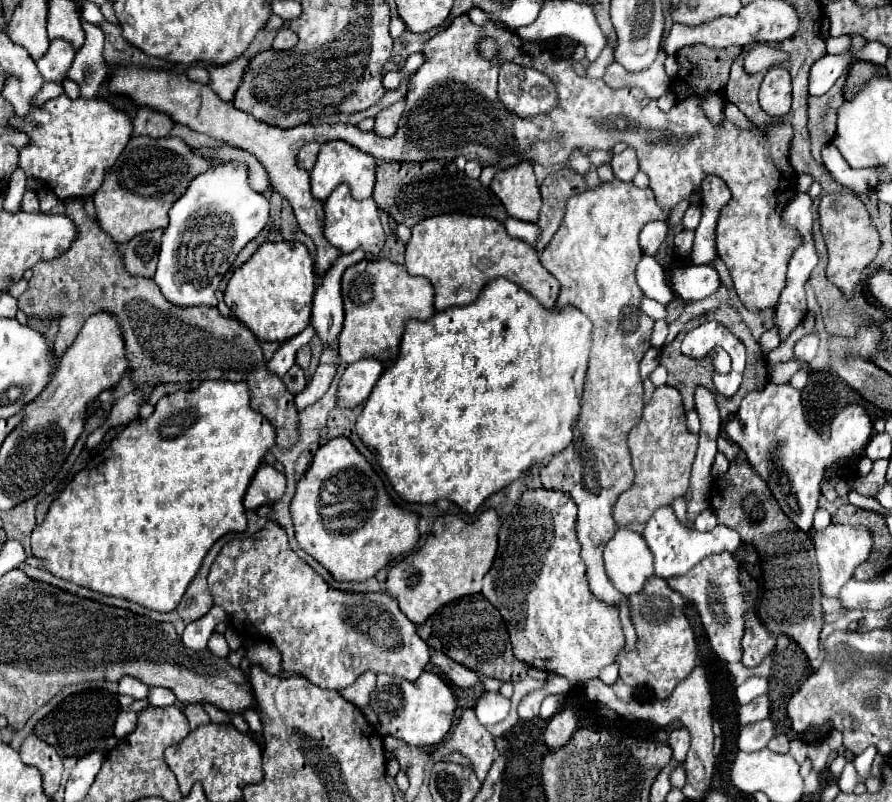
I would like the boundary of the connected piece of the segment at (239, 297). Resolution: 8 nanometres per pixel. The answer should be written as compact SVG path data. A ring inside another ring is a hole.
M267 242L257 248L257 252L233 272L225 288L225 304L231 308L235 320L247 326L259 342L287 342L297 336L311 318L311 300L315 294L315 268L313 260L303 244L287 242Z

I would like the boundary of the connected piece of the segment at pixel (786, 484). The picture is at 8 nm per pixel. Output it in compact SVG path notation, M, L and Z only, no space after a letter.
M773 382L759 392L749 392L741 402L737 418L727 424L727 436L741 446L751 466L767 480L783 512L803 532L811 530L813 514L819 508L819 486L825 478L823 470L839 458L857 456L865 448L871 430L873 426L863 406L847 406L831 422L831 438L821 442L821 436L807 424L801 410L801 392L789 384L777 386Z

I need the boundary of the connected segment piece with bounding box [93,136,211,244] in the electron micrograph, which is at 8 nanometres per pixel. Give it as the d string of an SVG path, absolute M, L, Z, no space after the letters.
M131 138L123 154L117 158L117 178L105 178L99 192L95 192L95 210L101 230L105 230L117 244L127 244L133 236L167 228L169 208L187 190L189 180L199 172L211 168L211 162L195 152L181 138Z

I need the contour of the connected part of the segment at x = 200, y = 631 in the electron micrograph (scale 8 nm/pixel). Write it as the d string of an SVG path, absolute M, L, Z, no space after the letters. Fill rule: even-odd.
M215 606L207 616L203 616L197 622L191 622L185 628L185 632L181 634L183 644L187 648L191 648L191 650L205 650L207 648L207 642L209 642L209 638L213 634L213 630L215 630L215 626L219 622L225 622L225 620L229 620L227 612L223 612L219 606Z

